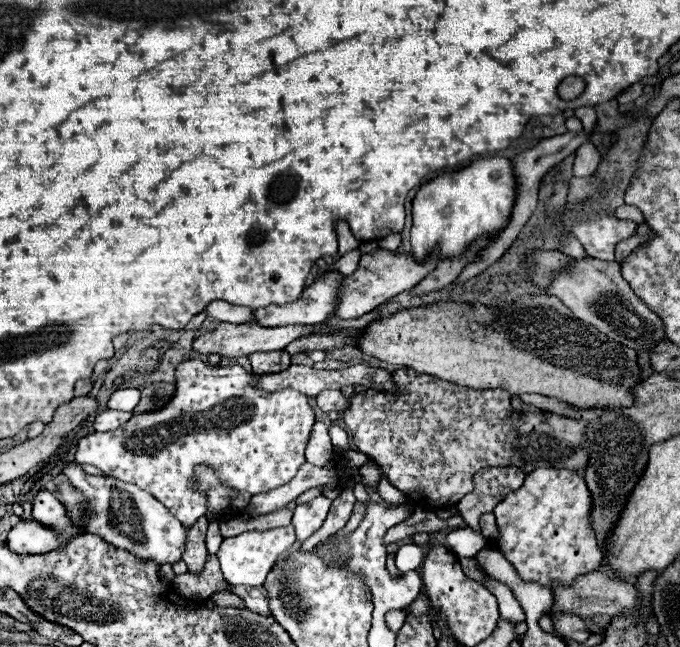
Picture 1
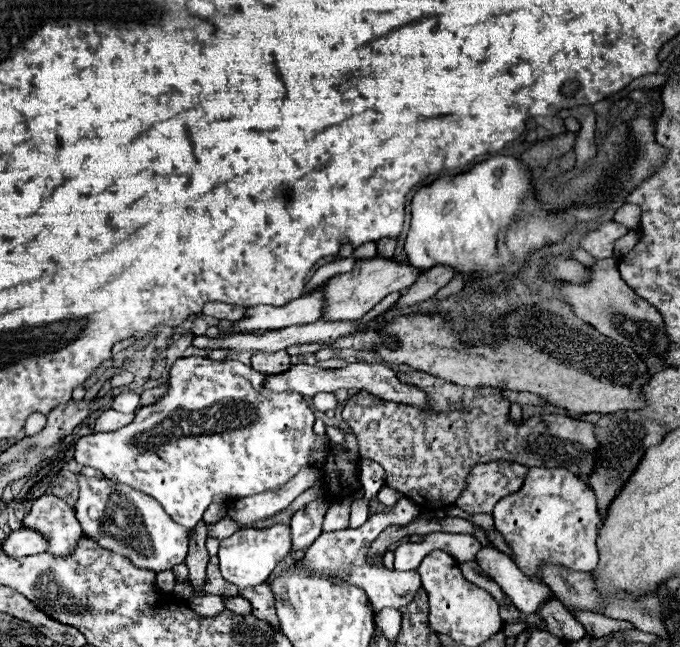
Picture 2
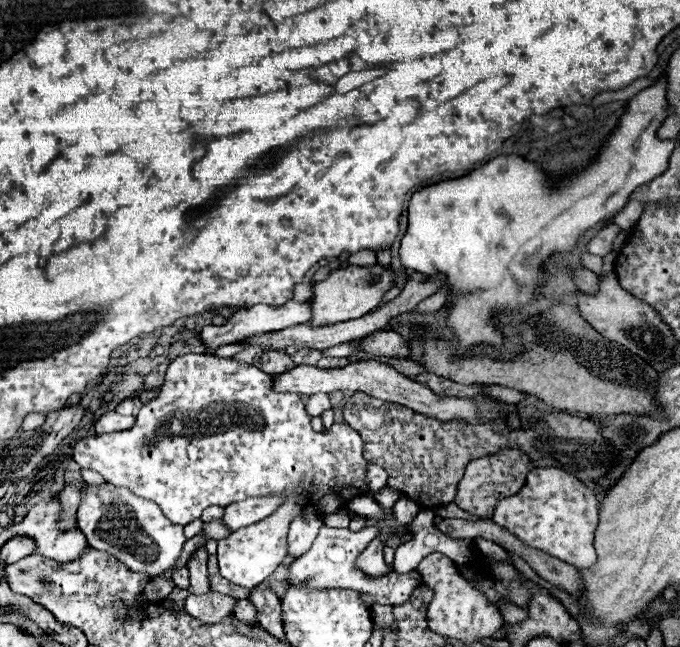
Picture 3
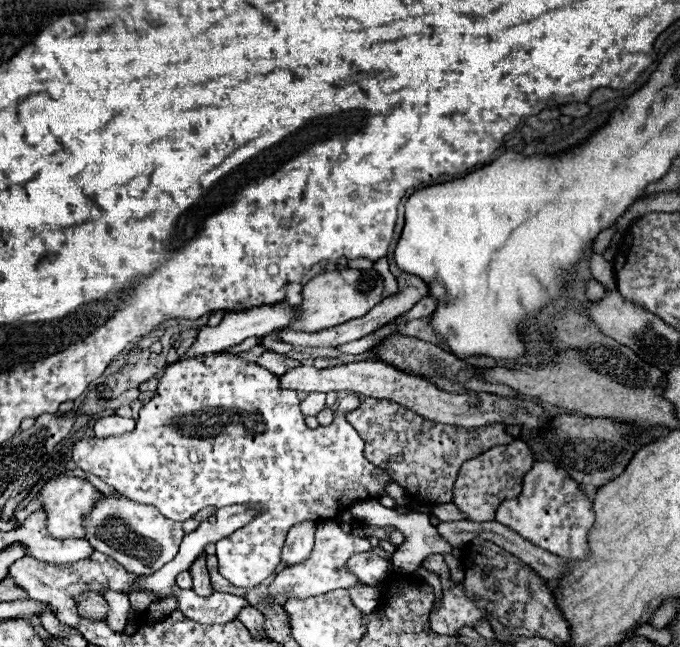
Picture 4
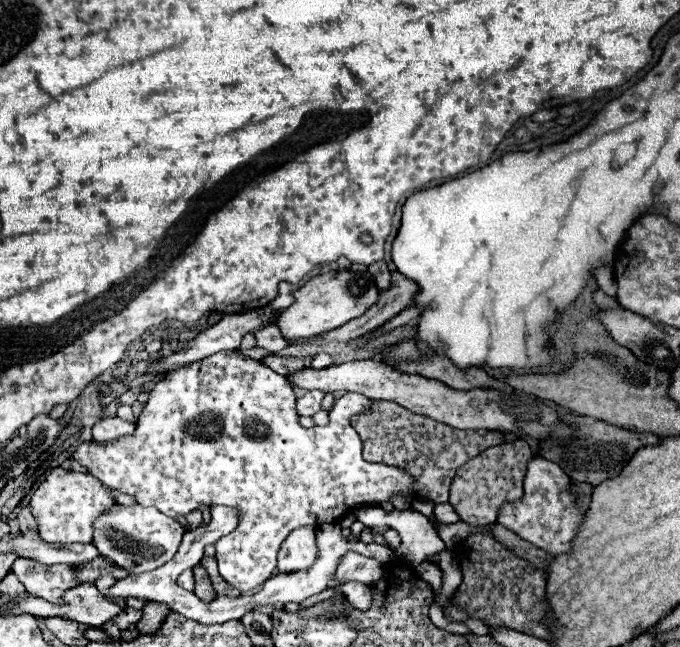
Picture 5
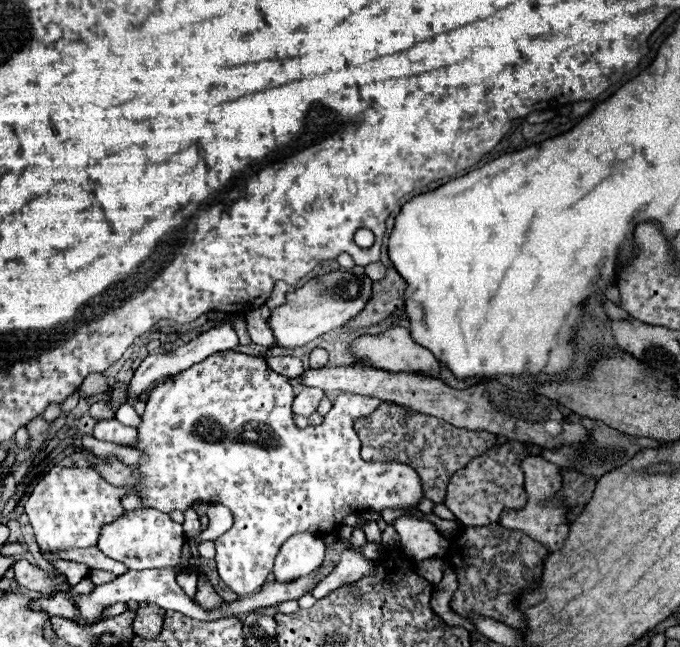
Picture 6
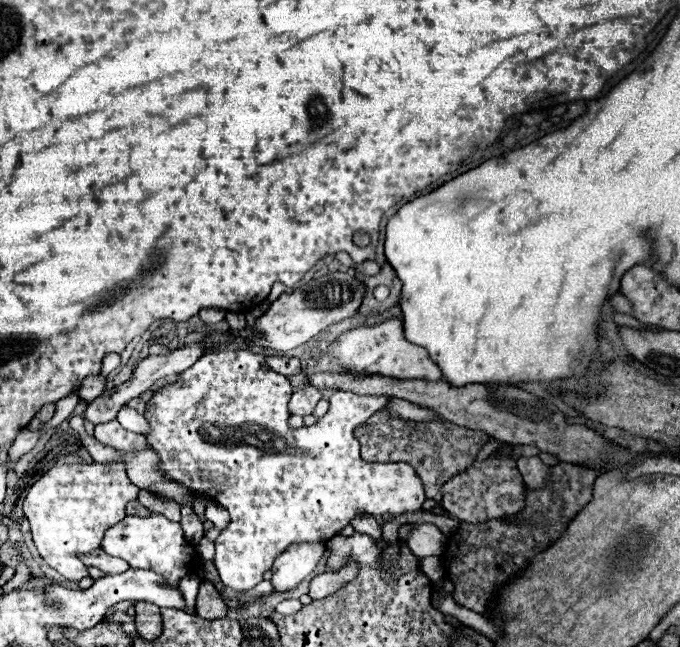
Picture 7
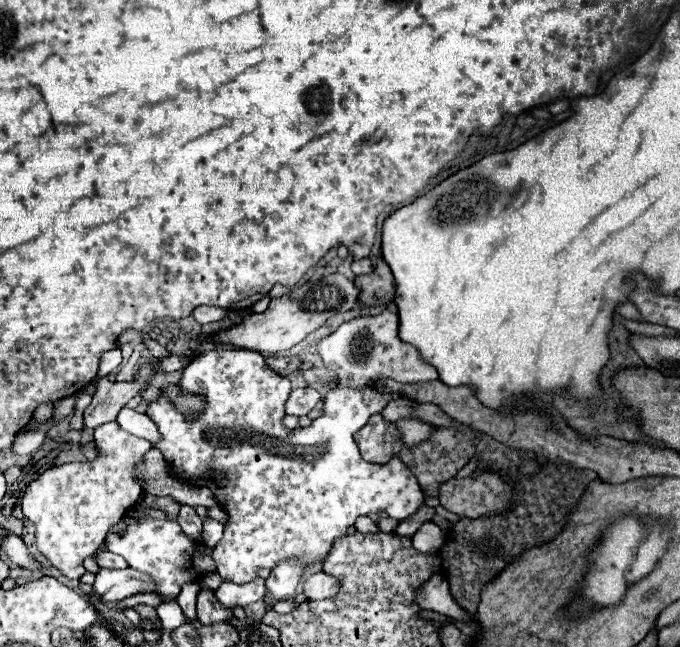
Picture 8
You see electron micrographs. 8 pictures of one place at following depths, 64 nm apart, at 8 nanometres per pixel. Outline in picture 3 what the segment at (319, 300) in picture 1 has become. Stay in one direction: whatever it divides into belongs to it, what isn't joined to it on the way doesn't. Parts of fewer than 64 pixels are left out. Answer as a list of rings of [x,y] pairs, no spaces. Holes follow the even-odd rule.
[[[286,302],[284,306],[268,306],[268,304],[256,304],[252,308],[244,308],[240,312],[236,312],[224,326],[206,326],[200,334],[202,342],[204,342],[204,348],[208,350],[216,350],[220,346],[226,346],[226,344],[234,344],[238,340],[244,340],[248,336],[256,336],[256,334],[268,334],[268,332],[274,332],[274,330],[284,330],[284,328],[290,328],[290,326],[296,326],[296,324],[306,324],[312,320],[312,304],[310,302]]]

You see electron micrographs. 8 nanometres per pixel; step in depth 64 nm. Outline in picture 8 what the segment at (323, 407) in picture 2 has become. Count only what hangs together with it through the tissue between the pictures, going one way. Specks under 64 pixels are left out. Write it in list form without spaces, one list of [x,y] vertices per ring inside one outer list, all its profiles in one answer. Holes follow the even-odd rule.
[[[296,388],[292,390],[288,402],[286,402],[286,414],[290,416],[306,416],[316,402],[320,400],[320,392],[314,388]]]

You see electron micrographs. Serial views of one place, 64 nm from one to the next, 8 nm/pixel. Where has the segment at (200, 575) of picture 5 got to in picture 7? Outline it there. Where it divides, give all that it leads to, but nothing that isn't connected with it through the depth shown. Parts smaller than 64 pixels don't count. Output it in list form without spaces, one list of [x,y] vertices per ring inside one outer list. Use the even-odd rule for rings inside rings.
[[[208,580],[200,582],[200,590],[196,598],[196,614],[204,620],[224,618],[228,614],[228,606],[224,604],[222,596],[216,592],[214,584]]]

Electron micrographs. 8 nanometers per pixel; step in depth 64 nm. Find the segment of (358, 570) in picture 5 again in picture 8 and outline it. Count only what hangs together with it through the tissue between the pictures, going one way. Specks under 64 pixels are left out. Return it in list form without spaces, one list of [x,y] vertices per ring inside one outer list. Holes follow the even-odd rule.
[[[316,572],[312,574],[306,582],[304,582],[304,594],[310,598],[310,600],[324,600],[324,598],[332,598],[336,596],[340,588],[340,582],[330,576],[330,574],[324,574],[324,572]]]

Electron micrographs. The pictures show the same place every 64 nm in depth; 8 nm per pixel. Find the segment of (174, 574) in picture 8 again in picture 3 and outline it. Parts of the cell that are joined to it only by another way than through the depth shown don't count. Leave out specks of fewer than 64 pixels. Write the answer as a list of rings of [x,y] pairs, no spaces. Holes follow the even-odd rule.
[[[84,484],[82,502],[76,512],[78,528],[84,532],[88,544],[96,550],[110,552],[122,560],[130,570],[144,572],[148,576],[158,576],[178,562],[186,536],[180,524],[172,524],[152,500],[132,494],[128,488],[114,484]]]

